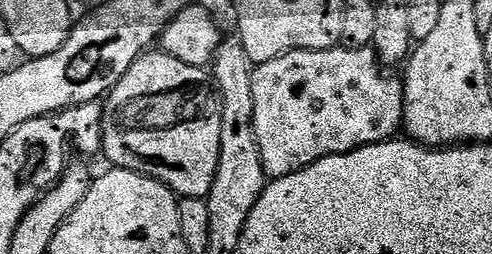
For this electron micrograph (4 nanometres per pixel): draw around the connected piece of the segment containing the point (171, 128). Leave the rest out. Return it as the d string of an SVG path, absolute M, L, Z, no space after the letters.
M149 51L141 55L122 75L122 79L111 89L107 97L102 101L102 112L100 115L100 144L102 153L108 156L108 165L117 169L134 171L144 177L154 179L162 183L166 188L171 189L177 198L198 197L207 198L208 192L212 190L212 184L218 171L218 159L220 158L220 140L222 139L222 111L220 110L220 98L214 88L214 81L201 66L182 63L182 59L174 59L169 53L163 51Z

